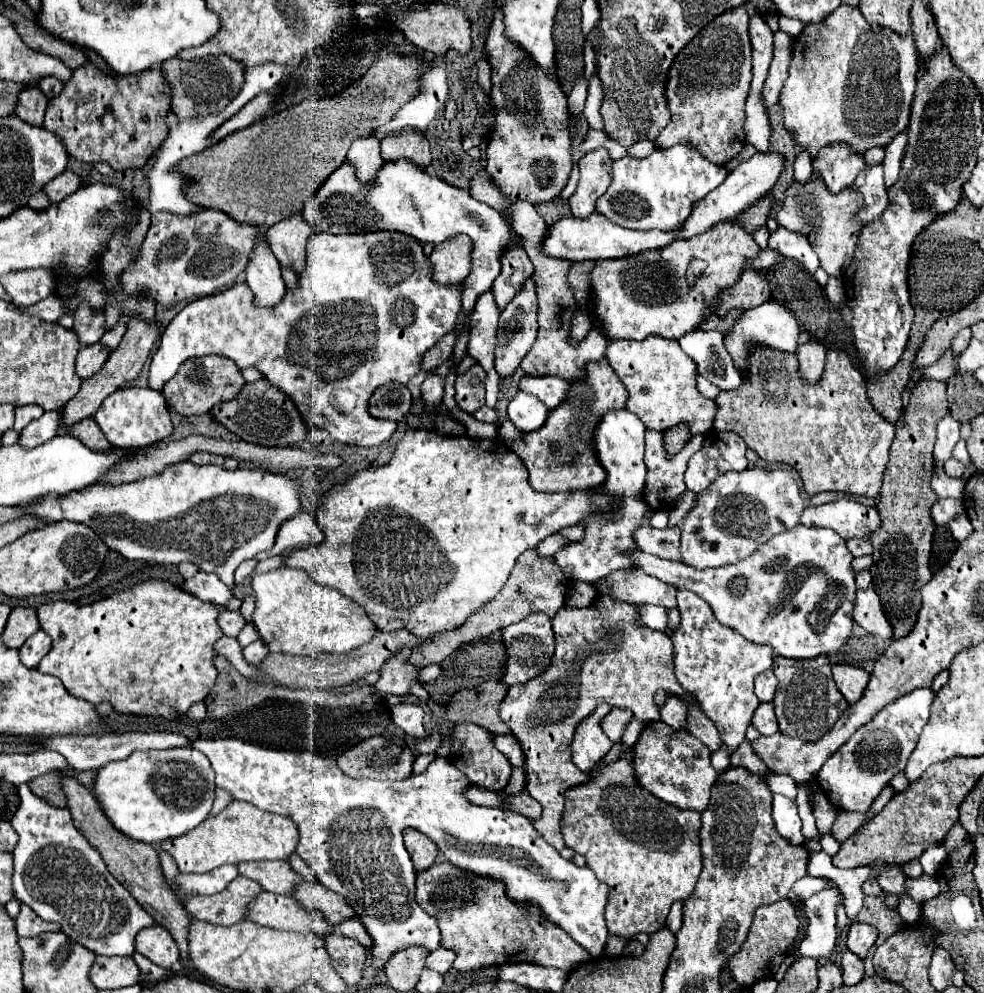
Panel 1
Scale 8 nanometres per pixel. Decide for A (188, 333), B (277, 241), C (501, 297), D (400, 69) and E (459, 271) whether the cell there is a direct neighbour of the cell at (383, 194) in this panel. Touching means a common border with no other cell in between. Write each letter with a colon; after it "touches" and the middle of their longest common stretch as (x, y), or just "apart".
A: touches (372, 231)
B: touches (307, 222)
C: touches (500, 262)
D: touches (322, 184)
E: touches (470, 250)

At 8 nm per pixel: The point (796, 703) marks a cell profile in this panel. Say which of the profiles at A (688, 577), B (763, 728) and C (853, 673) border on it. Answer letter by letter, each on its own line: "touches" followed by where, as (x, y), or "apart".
A: touches (800, 658)
B: touches (775, 716)
C: touches (837, 687)

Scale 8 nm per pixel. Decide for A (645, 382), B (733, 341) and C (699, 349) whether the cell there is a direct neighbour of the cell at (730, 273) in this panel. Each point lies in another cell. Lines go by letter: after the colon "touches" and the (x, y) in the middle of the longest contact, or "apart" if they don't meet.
A: touches (644, 339)
B: apart
C: touches (688, 332)

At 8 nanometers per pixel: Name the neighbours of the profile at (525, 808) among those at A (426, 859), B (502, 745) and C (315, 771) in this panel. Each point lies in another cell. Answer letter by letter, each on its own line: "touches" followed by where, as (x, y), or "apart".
A: apart
B: apart
C: touches (515, 811)

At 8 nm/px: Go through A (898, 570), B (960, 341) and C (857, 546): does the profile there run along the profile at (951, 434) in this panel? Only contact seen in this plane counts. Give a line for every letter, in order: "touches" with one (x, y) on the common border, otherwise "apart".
A: touches (935, 441)
B: apart
C: apart

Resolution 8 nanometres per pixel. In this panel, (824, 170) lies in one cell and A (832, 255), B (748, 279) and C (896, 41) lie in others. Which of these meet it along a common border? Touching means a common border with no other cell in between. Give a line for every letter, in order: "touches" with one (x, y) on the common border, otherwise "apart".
A: touches (826, 186)
B: apart
C: touches (839, 143)

